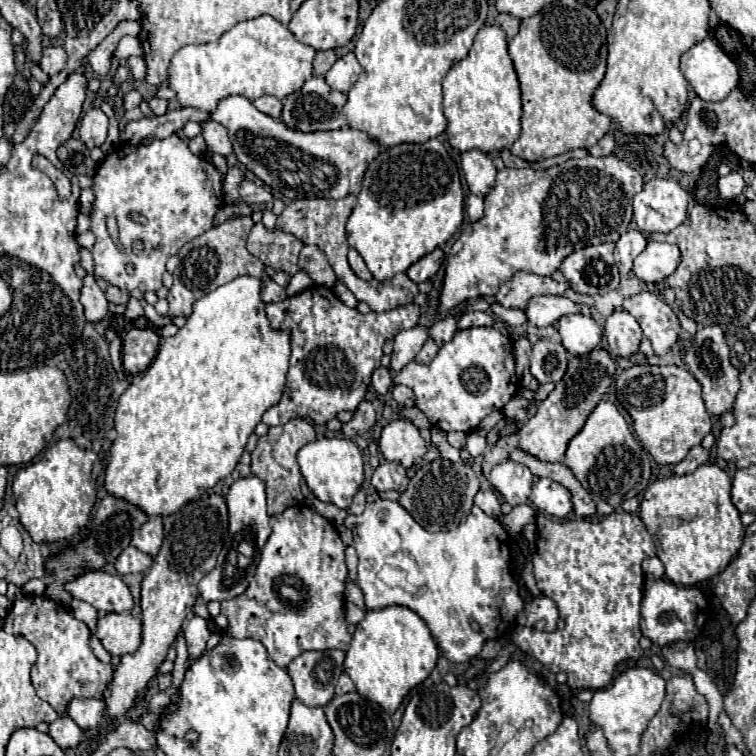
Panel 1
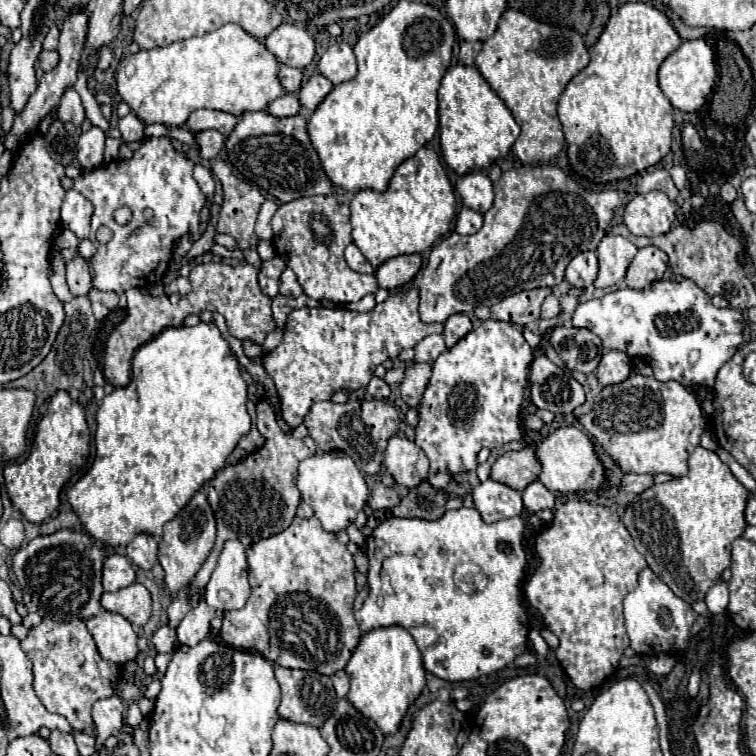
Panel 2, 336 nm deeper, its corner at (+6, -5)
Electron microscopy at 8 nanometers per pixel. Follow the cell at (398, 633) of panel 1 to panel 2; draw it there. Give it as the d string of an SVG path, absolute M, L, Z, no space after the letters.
M399 625L377 627L363 633L345 671L351 679L351 691L347 699L365 717L373 719L385 735L395 733L399 729L405 711L425 687L423 657L411 633Z

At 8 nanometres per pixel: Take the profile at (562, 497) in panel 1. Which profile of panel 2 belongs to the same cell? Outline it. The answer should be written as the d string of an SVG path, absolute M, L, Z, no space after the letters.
M533 481L525 491L523 491L523 505L529 513L535 511L543 511L543 509L553 509L555 497L549 489L545 489L545 485L541 485L541 481Z

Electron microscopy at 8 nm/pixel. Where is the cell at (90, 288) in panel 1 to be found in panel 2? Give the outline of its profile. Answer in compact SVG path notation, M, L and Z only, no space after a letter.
M77 255L67 263L67 285L75 297L87 295L89 289L93 289L89 263L81 255Z

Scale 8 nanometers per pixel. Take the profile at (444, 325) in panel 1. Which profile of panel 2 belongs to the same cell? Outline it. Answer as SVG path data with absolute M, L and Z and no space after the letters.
M427 335L415 345L415 361L417 363L433 363L443 351L447 351L443 335Z

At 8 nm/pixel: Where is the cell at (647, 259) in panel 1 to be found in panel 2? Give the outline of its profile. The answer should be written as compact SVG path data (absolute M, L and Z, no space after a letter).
M653 245L643 247L637 251L635 259L627 269L625 285L631 289L643 289L653 281L659 281L665 269L667 269L667 253Z

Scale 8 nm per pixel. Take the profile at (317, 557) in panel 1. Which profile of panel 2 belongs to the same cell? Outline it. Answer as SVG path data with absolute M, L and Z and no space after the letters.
M295 517L293 523L281 533L255 541L247 549L247 561L251 595L243 609L225 611L221 627L223 641L235 649L255 651L279 667L311 669L323 675L335 675L337 671L345 669L355 645L359 643L361 629L355 621L353 633L353 599L357 595L353 555L341 541L337 541L335 533L327 533L317 517Z

